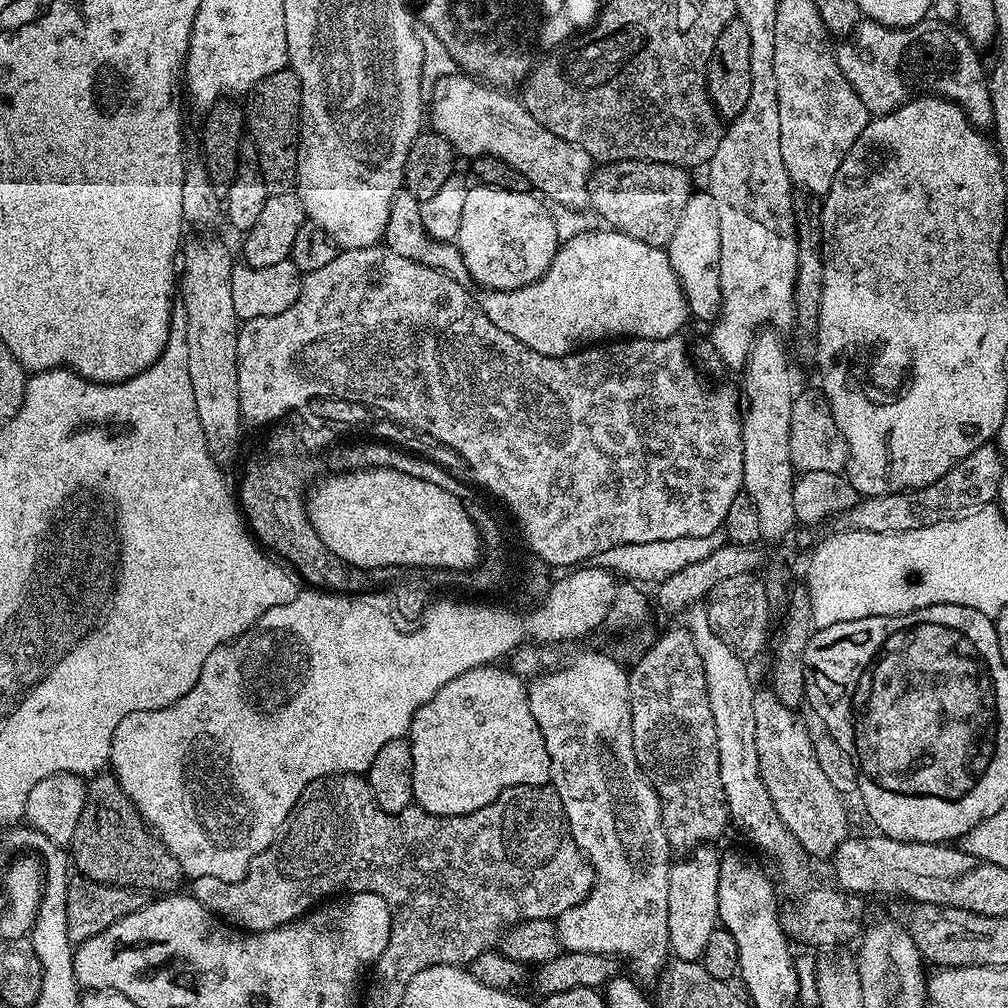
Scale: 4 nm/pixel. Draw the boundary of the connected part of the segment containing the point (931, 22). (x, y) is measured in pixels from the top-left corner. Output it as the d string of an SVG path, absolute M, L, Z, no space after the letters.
M925 18L905 28L892 28L889 24L865 19L855 29L854 37L856 36L856 56L868 71L868 85L862 88L862 95L869 113L891 112L917 94L935 94L959 104L977 129L991 129L994 124L994 110L989 73L984 73L984 68L980 65L980 52L976 49L975 42L966 33L959 32L956 26L947 20Z

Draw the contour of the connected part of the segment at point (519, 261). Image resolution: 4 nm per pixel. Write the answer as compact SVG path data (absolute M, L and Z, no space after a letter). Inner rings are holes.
M496 182L480 183L484 184L477 188L469 187L464 193L458 252L463 256L477 285L492 284L488 286L512 290L525 281L535 280L552 265L558 249L556 224L548 213L549 205L535 191L532 193L523 192L520 188L499 188L500 184ZM504 252L508 255L505 264Z

